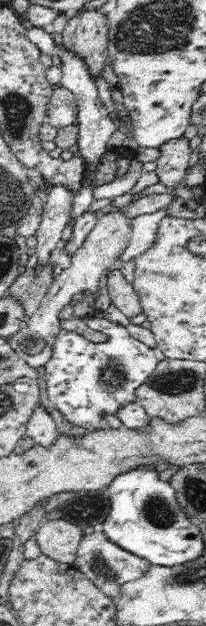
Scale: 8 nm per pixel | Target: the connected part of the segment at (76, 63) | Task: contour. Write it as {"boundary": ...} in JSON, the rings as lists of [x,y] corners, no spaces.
{"boundary":[[[32,27],[27,29],[27,36],[34,45],[38,46],[38,50],[42,55],[58,56],[61,60],[60,69],[63,77],[60,85],[69,89],[75,95],[79,109],[77,113],[79,137],[77,139],[78,152],[76,155],[83,157],[83,161],[87,165],[87,173],[90,173],[90,171],[96,169],[94,165],[100,163],[102,155],[106,151],[109,151],[106,145],[108,145],[108,138],[112,133],[117,132],[117,121],[114,119],[114,115],[108,113],[106,108],[104,108],[104,104],[102,104],[102,100],[98,96],[94,79],[92,79],[88,66],[82,58],[76,56],[76,54],[72,54],[72,52],[66,50],[63,46],[56,46],[50,34],[43,30],[43,28]]]}

